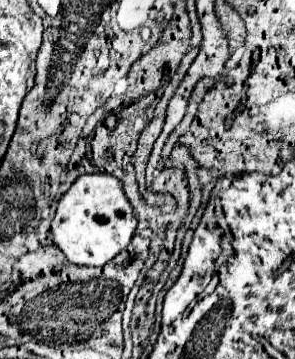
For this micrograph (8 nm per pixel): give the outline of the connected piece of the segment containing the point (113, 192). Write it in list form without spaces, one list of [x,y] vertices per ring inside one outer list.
[[[82,174],[60,198],[56,216],[52,220],[54,244],[76,266],[104,266],[116,254],[128,248],[138,216],[124,194],[122,182],[112,174]]]

